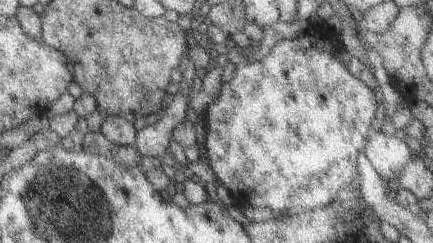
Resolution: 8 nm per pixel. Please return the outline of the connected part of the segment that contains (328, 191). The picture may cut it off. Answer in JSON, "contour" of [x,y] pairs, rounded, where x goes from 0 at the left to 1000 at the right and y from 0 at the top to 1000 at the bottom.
{"contour":[[[737,107],[725,111],[723,136],[688,136],[677,160],[654,156],[635,173],[630,193],[621,202],[621,218],[600,251],[575,251],[543,276],[543,292],[527,305],[527,329],[508,350],[503,383],[497,391],[497,416],[483,432],[483,469],[473,473],[478,481],[478,539],[473,539],[471,584],[478,675],[501,745],[527,782],[529,802],[538,802],[543,819],[557,819],[566,844],[612,852],[612,860],[626,860],[635,881],[686,885],[691,872],[764,835],[776,819],[783,778],[815,761],[820,749],[824,630],[836,621],[850,568],[855,506],[866,473],[871,428],[859,366],[827,321],[815,317],[801,280],[778,251],[774,193],[769,193],[769,177],[760,177],[748,128],[753,128],[751,111]]]}

